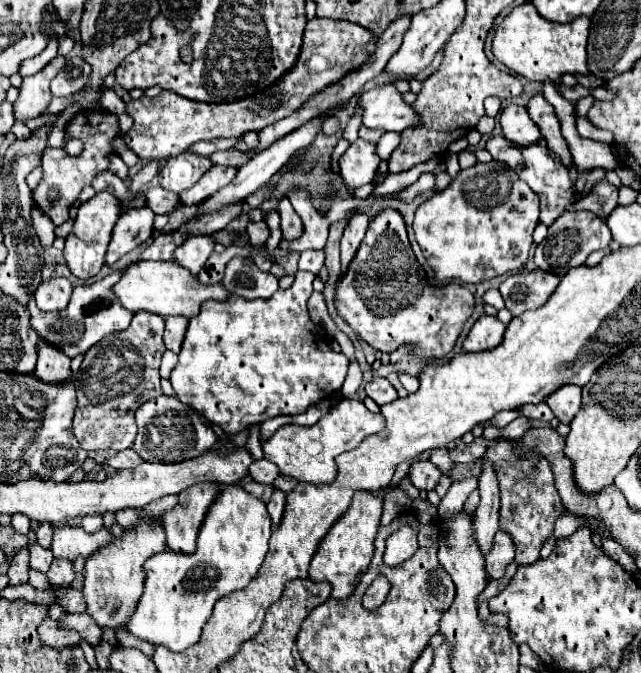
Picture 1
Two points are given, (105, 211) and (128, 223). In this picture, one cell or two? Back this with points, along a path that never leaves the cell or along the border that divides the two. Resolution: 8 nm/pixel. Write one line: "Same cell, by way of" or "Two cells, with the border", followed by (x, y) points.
Two cells, with the border (105, 264), (105, 256), (111, 241), (111, 234), (120, 218), (121, 212)

